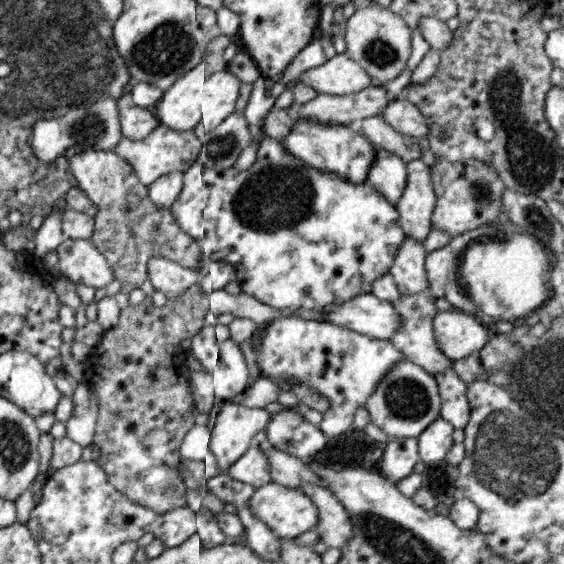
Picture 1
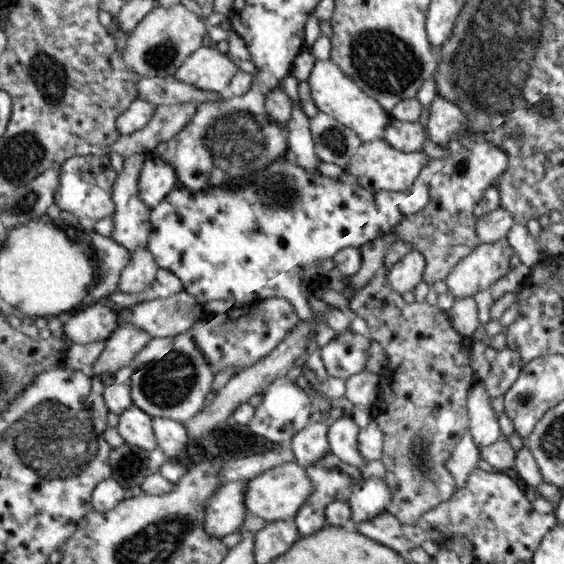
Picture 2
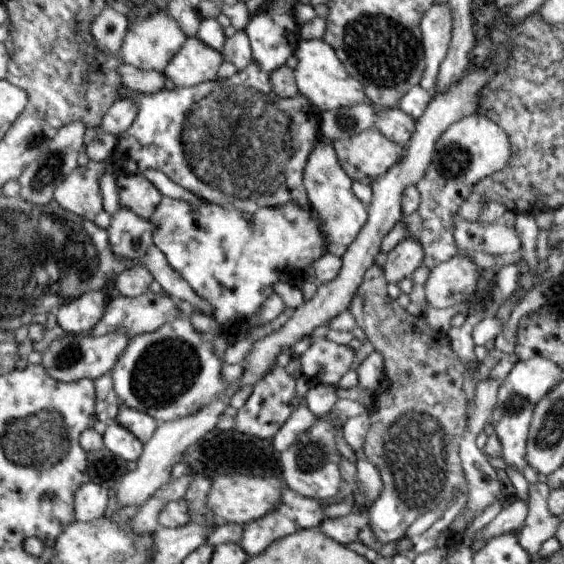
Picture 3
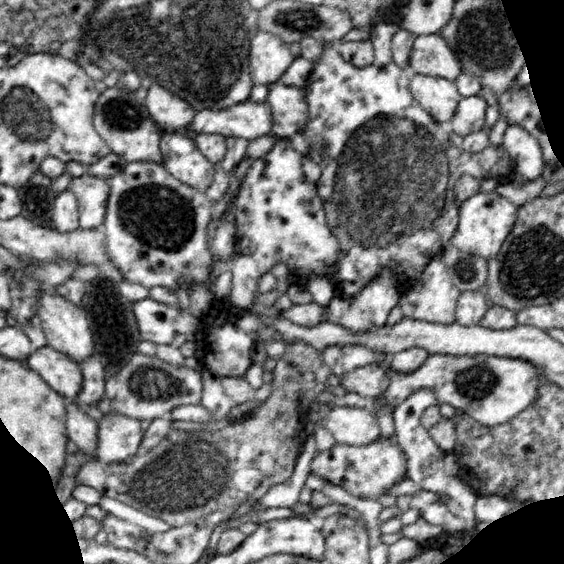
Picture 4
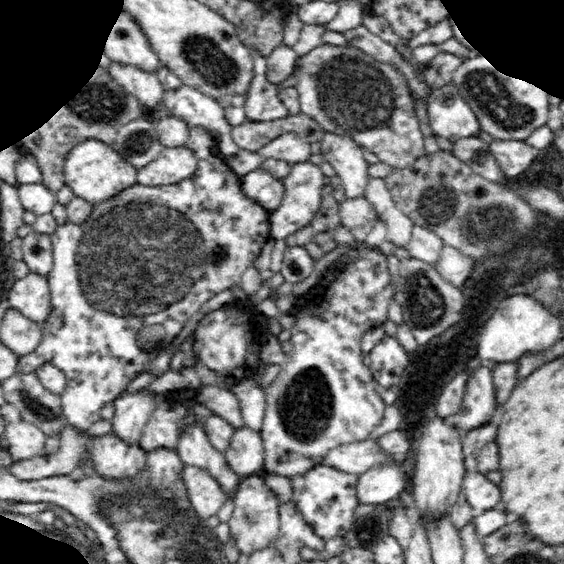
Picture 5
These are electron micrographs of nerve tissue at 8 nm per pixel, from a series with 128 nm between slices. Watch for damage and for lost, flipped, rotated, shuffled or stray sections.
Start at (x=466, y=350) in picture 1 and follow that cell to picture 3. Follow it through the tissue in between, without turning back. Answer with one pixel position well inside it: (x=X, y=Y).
(x=80, y=316)

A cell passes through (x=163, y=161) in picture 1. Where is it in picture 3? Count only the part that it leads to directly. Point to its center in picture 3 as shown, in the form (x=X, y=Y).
(x=369, y=155)

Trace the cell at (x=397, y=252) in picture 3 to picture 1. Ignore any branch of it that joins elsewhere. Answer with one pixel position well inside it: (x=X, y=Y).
(x=168, y=279)

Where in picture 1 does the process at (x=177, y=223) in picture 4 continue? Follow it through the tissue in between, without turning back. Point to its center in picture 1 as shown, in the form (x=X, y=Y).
(x=407, y=400)

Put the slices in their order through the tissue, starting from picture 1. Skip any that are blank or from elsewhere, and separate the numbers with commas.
1, 2, 3, 4, 5

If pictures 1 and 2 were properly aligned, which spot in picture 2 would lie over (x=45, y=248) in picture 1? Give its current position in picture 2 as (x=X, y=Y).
(x=527, y=253)

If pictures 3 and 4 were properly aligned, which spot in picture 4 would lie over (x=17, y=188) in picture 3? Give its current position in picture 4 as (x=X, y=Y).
(x=251, y=3)

